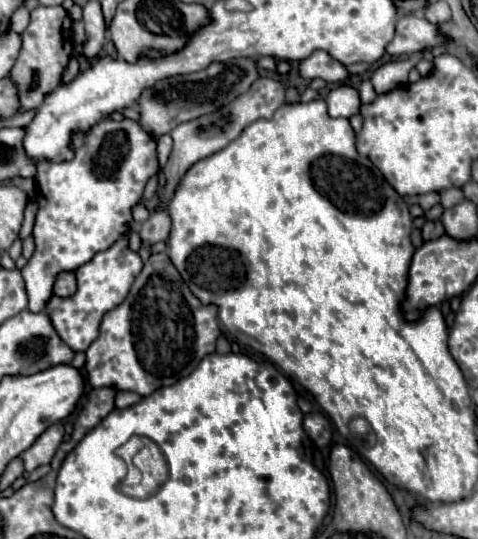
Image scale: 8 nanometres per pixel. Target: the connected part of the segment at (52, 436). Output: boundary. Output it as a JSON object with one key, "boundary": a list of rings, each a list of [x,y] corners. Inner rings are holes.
{"boundary":[[[55,423],[51,425],[25,453],[21,453],[21,459],[25,463],[25,471],[33,471],[37,469],[39,465],[45,465],[45,463],[51,463],[57,447],[61,445],[63,441],[63,425],[61,423]]]}

